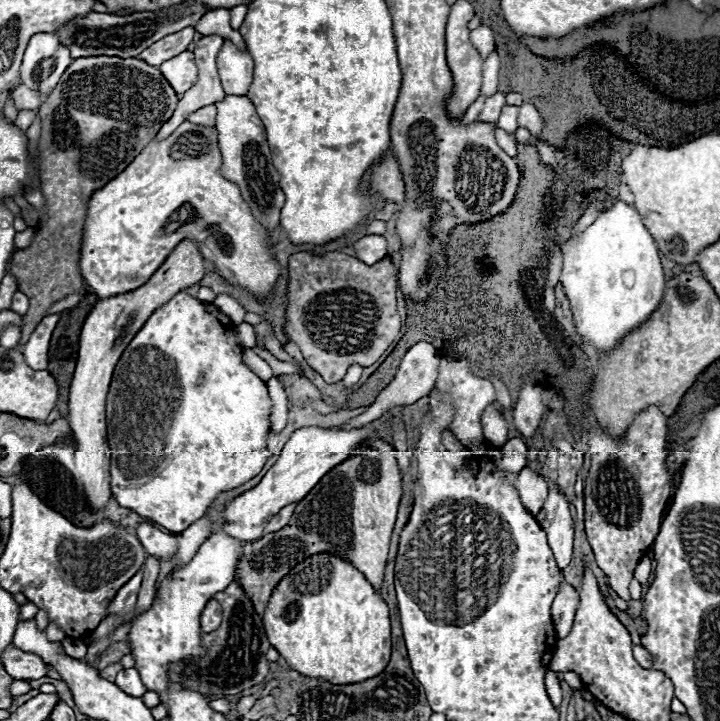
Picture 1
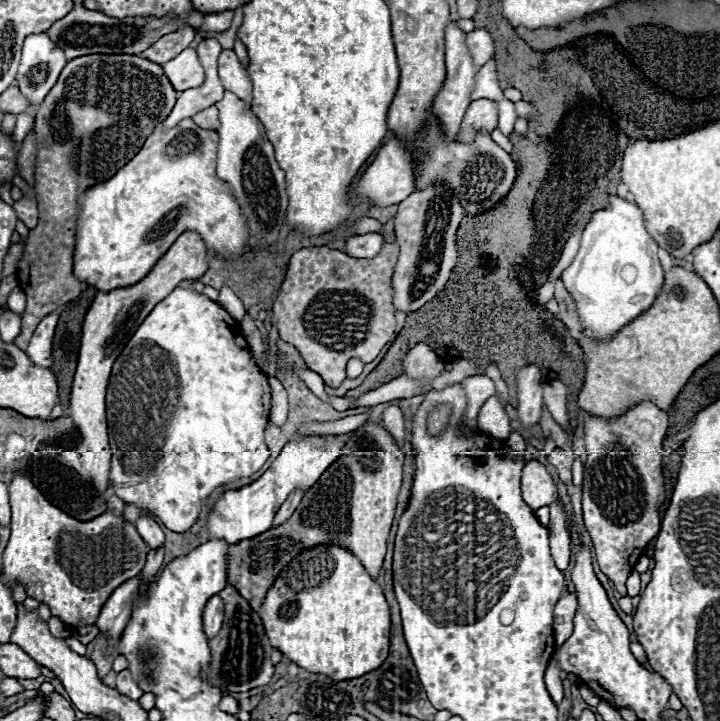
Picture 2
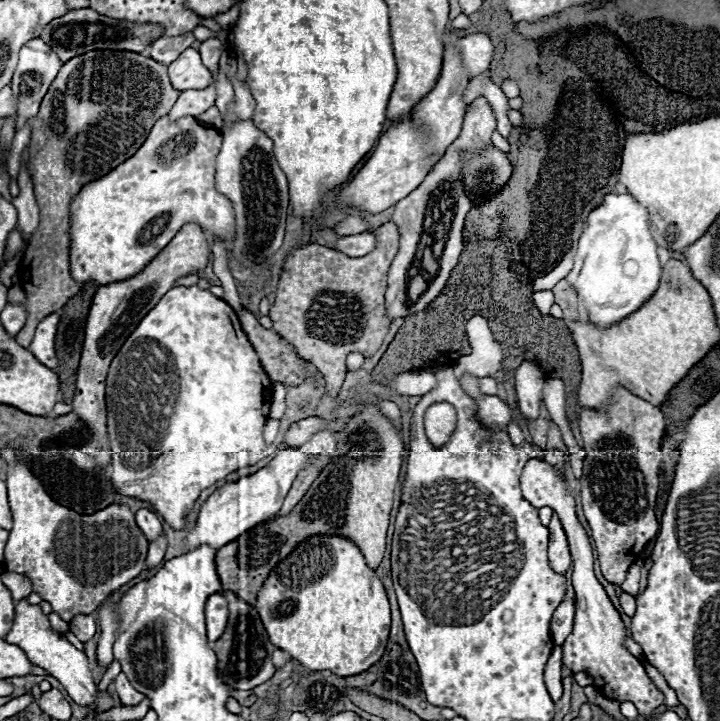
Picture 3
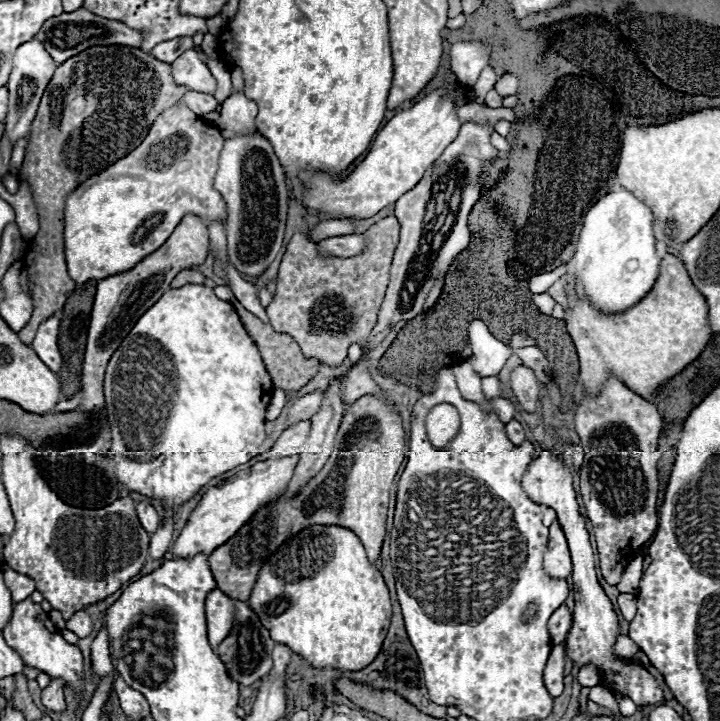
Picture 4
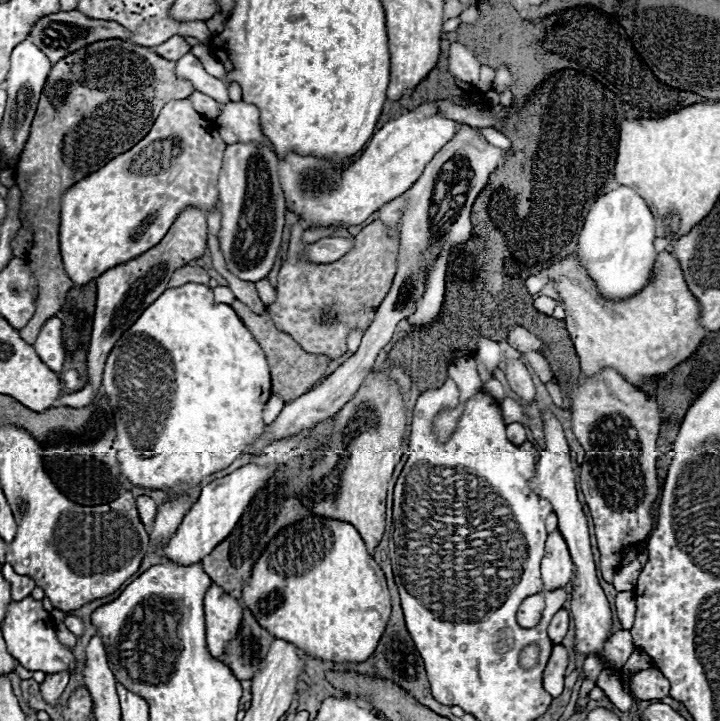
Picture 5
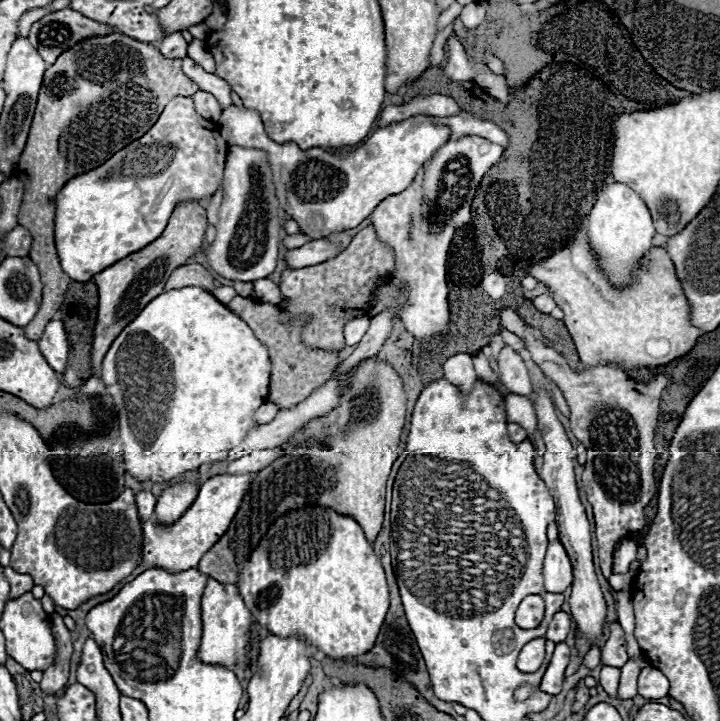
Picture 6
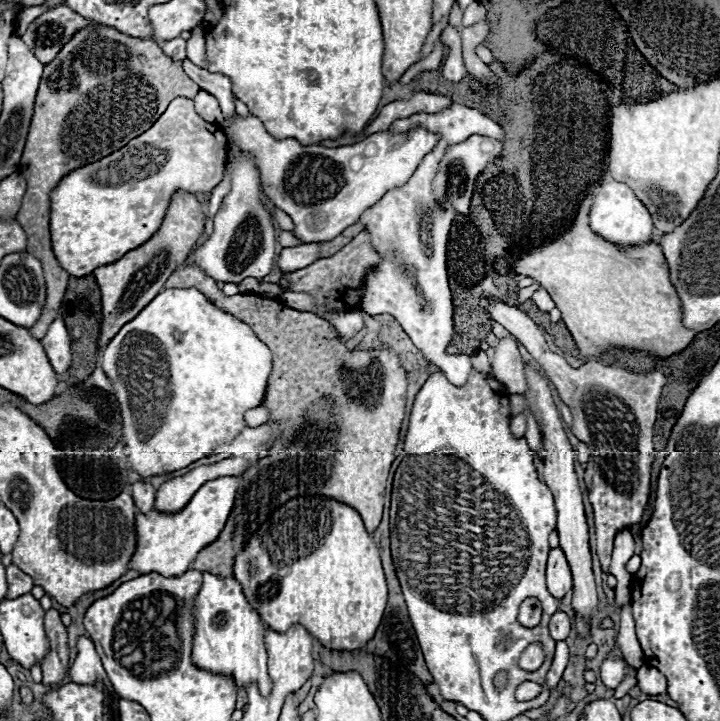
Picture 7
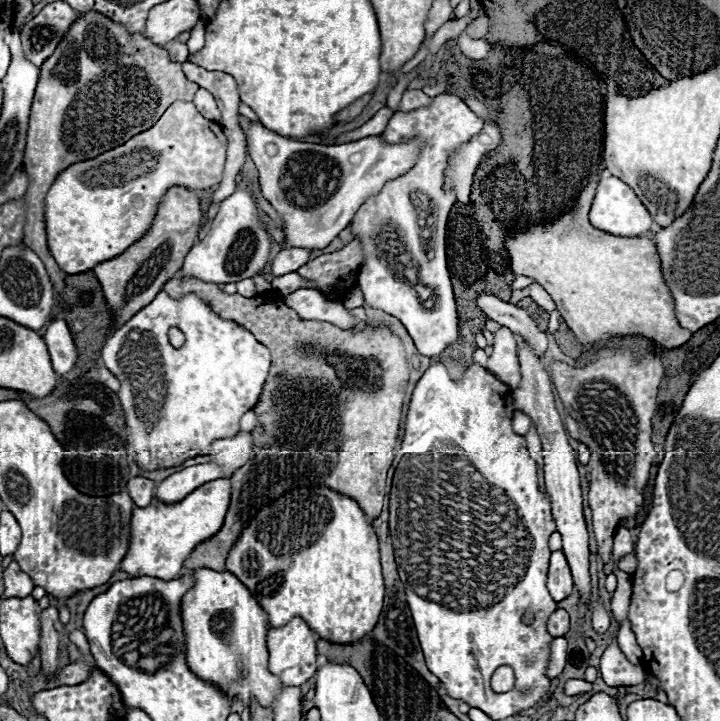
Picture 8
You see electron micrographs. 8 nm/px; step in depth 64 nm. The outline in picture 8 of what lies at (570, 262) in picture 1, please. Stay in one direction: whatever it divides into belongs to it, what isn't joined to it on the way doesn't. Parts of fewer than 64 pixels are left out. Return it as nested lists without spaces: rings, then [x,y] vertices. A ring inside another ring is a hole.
[[[614,176],[600,178],[596,196],[590,208],[590,222],[598,230],[604,230],[616,236],[646,236],[652,228],[652,216],[648,214],[644,204],[636,198],[636,194],[628,184],[624,184],[620,178],[614,178]]]

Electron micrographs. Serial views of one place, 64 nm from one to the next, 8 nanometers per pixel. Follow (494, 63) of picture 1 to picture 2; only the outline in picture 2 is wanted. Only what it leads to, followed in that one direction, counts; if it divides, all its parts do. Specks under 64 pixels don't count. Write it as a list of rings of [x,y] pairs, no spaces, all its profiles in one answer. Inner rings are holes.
[[[490,60],[488,64],[484,64],[478,74],[476,74],[476,80],[474,80],[474,90],[472,90],[472,100],[478,100],[478,98],[484,98],[484,88],[500,88],[498,86],[498,78],[496,78],[496,66],[494,66],[494,60]]]

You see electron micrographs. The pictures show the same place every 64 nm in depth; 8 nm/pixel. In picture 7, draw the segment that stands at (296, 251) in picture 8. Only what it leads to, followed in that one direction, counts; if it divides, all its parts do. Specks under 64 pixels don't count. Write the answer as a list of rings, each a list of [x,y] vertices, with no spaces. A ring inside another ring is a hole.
[[[300,244],[294,248],[284,248],[276,260],[276,266],[280,268],[282,274],[300,270],[320,258],[318,248],[320,248],[320,244]]]

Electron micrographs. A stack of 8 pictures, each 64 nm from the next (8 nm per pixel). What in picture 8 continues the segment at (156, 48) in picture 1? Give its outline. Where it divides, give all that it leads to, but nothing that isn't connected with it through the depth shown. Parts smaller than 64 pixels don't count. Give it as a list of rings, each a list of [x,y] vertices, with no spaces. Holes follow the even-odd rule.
[[[170,42],[168,46],[164,46],[170,54],[170,60],[172,62],[178,62],[178,64],[184,64],[188,60],[188,48],[186,44],[180,44],[180,42]]]

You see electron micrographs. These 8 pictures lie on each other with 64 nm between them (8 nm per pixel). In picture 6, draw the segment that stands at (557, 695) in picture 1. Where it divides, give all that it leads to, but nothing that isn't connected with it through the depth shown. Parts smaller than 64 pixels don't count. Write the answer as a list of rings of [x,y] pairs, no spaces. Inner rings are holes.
[[[564,642],[556,644],[556,650],[554,650],[554,656],[552,656],[552,662],[542,678],[542,684],[538,687],[542,692],[548,692],[548,694],[558,694],[562,690],[562,680],[564,680],[564,670],[568,666],[568,658],[570,658],[570,650]]]

